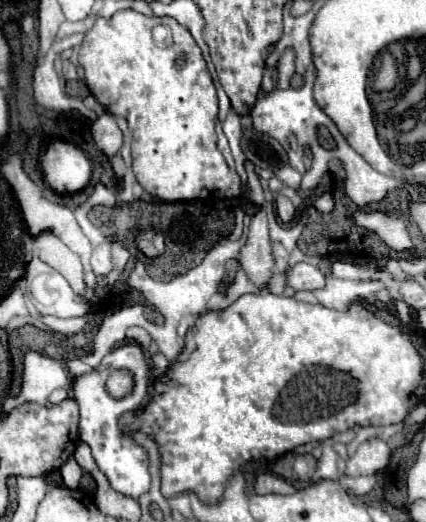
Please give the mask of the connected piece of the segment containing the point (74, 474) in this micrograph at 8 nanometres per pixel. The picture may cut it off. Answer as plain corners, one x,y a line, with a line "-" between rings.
71,456
63,466
61,466
61,474
63,474
63,482
67,488
77,488
79,480
81,480
81,466
75,462
75,458

